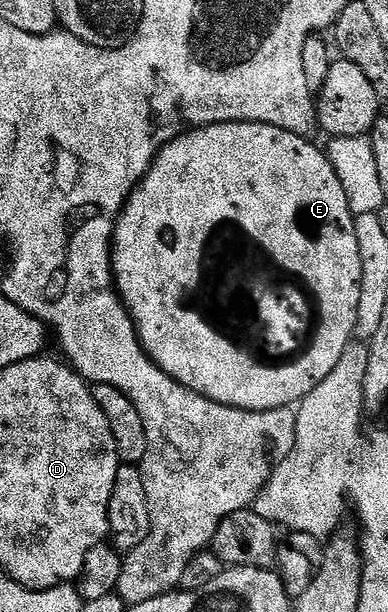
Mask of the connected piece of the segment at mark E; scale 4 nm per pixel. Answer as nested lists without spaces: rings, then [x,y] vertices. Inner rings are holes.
[[[224,121],[218,125],[208,125],[202,129],[191,129],[187,133],[180,133],[173,141],[168,141],[161,150],[157,152],[157,157],[151,163],[151,167],[145,173],[145,178],[138,183],[125,201],[121,214],[117,217],[117,226],[113,232],[113,280],[117,286],[117,291],[121,295],[121,302],[133,317],[133,325],[137,328],[137,337],[141,341],[141,346],[145,348],[145,354],[153,360],[164,373],[171,375],[171,379],[178,381],[183,387],[203,395],[220,405],[226,405],[232,409],[246,409],[247,411],[271,411],[272,409],[288,409],[296,406],[331,371],[335,368],[335,363],[343,356],[343,351],[347,351],[350,341],[354,340],[357,332],[357,312],[359,311],[359,291],[361,290],[361,260],[359,259],[359,243],[355,239],[355,214],[347,203],[347,194],[343,191],[343,183],[339,183],[339,175],[335,175],[333,164],[329,162],[328,156],[321,153],[313,146],[314,142],[307,137],[300,137],[291,131],[283,131],[279,127],[264,125],[258,121]]]

